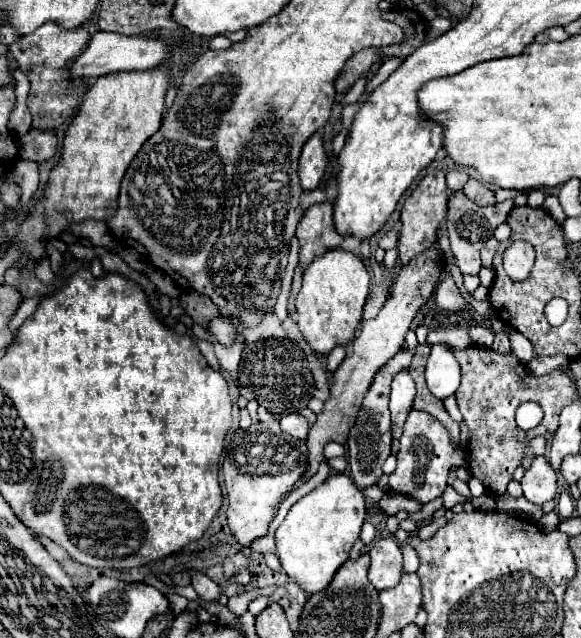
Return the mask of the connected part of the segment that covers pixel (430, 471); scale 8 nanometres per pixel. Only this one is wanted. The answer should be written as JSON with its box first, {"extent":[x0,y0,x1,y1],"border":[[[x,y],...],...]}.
{"extent":[390,409,466,505],"border":[[[412,409],[408,421],[404,423],[404,433],[400,437],[398,467],[390,475],[390,491],[398,495],[408,495],[418,503],[426,505],[428,501],[442,497],[448,485],[448,473],[454,467],[466,465],[466,453],[460,447],[454,447],[448,429],[424,411]]]}

